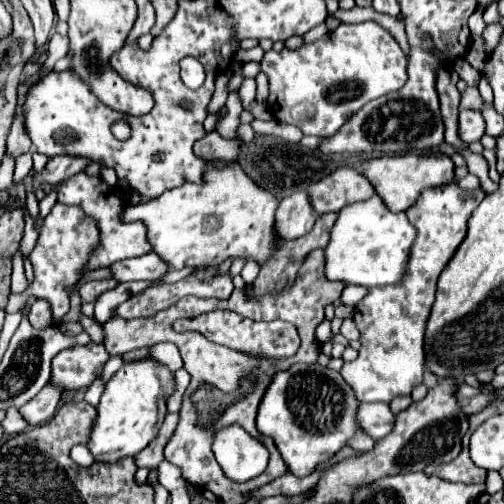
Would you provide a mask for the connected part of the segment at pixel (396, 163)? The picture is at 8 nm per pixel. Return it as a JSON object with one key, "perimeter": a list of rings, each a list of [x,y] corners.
{"perimeter":[[[398,154],[398,156],[380,156],[370,158],[364,162],[362,176],[370,180],[376,194],[384,200],[386,208],[392,212],[404,212],[412,206],[418,194],[428,186],[442,186],[454,180],[454,164],[452,160],[442,154]]]}

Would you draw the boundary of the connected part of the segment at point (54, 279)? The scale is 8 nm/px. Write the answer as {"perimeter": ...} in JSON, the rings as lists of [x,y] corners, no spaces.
{"perimeter":[[[56,202],[48,214],[46,228],[40,230],[38,244],[30,254],[30,260],[34,264],[34,282],[28,288],[30,294],[50,302],[52,320],[56,324],[60,322],[62,316],[66,316],[66,312],[70,308],[68,294],[64,292],[64,288],[72,286],[80,280],[82,266],[96,244],[98,244],[96,222],[92,218],[88,218],[78,206],[66,206],[66,204]]]}

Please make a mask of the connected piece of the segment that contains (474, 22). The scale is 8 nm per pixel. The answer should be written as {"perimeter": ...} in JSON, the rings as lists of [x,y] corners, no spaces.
{"perimeter":[[[477,9],[468,19],[468,26],[471,31],[471,35],[473,36],[480,36],[485,27],[486,24],[483,20],[483,11],[480,9]]]}

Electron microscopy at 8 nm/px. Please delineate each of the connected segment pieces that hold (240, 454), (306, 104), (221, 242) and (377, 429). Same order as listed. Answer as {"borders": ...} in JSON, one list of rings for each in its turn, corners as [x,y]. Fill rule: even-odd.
{"borders":[[[[230,426],[218,432],[212,450],[224,474],[234,482],[252,480],[268,466],[268,450],[264,444],[246,434],[240,426]]],[[[378,22],[340,24],[336,30],[330,30],[322,40],[316,40],[316,42],[310,42],[310,44],[302,44],[302,46],[296,48],[296,50],[288,50],[288,48],[284,48],[282,52],[270,50],[270,52],[266,52],[264,58],[262,58],[262,70],[268,74],[268,80],[270,80],[270,104],[272,104],[274,108],[278,108],[278,112],[274,112],[274,118],[280,120],[280,122],[298,126],[306,136],[332,136],[332,134],[336,134],[336,132],[344,126],[344,122],[346,122],[350,116],[354,116],[364,104],[368,104],[370,100],[376,100],[376,98],[388,94],[388,92],[400,90],[400,88],[404,86],[406,78],[408,78],[408,76],[406,76],[406,54],[400,50],[400,46],[398,46],[398,42],[392,38],[392,34],[386,32]]],[[[230,162],[224,170],[212,170],[212,174],[208,174],[208,184],[204,186],[186,182],[152,202],[124,206],[120,220],[126,224],[142,222],[152,252],[174,270],[218,266],[226,258],[238,256],[262,264],[268,260],[272,250],[276,250],[276,238],[272,232],[276,206],[278,202],[270,192],[258,188],[238,164]]],[[[386,402],[362,404],[358,418],[360,418],[360,426],[364,426],[364,432],[374,440],[380,440],[386,434],[390,434],[396,422],[396,416],[392,414]]]]}

